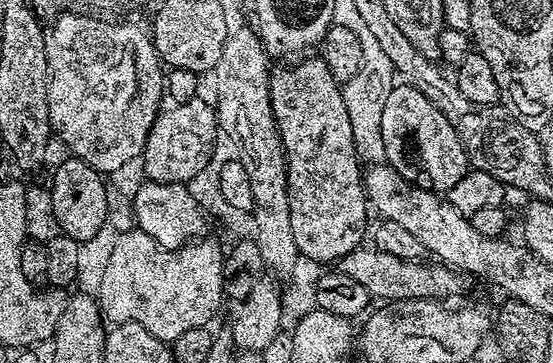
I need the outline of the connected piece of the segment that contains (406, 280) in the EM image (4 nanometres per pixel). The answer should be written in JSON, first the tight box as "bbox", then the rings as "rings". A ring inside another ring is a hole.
{"bbox":[336,247,460,302],"rings":[[[359,247],[348,251],[348,255],[336,262],[336,269],[337,272],[348,275],[348,279],[355,279],[356,283],[363,284],[371,298],[387,302],[407,301],[408,298],[444,299],[446,295],[454,292],[460,283],[459,274],[450,266],[428,261],[400,260],[396,255],[373,247]]]}

